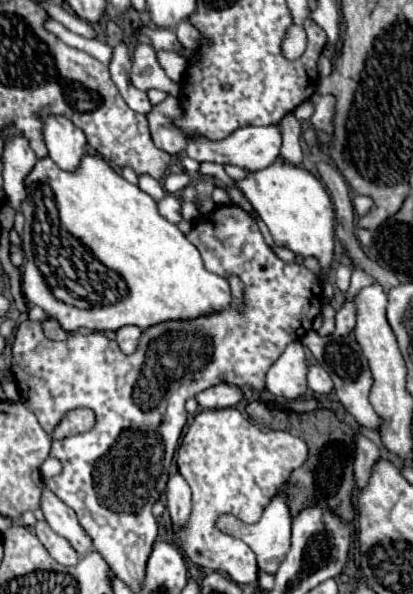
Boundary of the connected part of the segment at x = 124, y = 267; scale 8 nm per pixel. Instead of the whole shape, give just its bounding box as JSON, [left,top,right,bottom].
[22,155,230,331]

